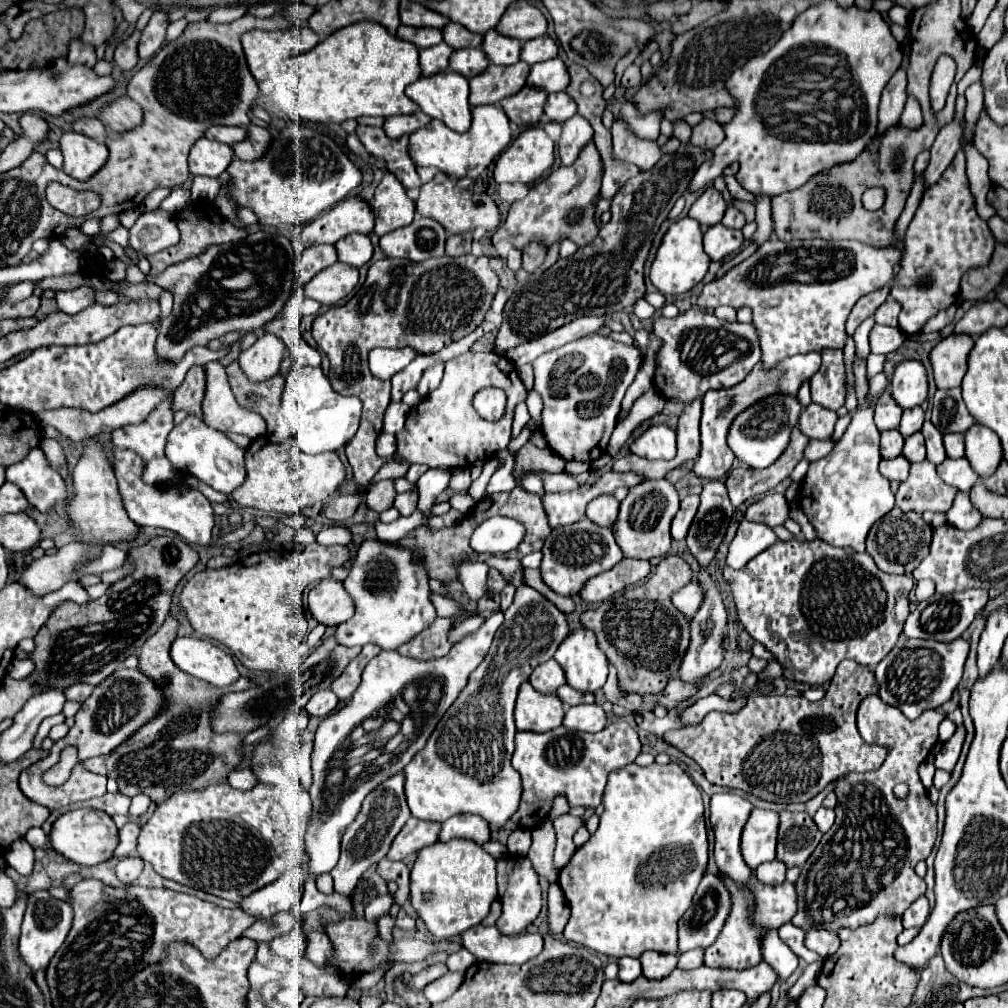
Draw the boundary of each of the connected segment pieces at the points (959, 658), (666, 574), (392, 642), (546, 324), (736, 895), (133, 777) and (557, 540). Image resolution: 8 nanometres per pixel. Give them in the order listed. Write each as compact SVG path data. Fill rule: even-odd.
M904 638L874 670L880 686L880 698L890 706L900 708L908 718L918 718L924 710L938 708L952 698L952 692L962 678L966 656L968 644L962 638L950 644Z
M668 554L666 558L660 560L656 566L656 572L638 588L626 590L620 598L610 598L602 602L598 608L586 610L580 614L582 626L590 628L596 638L600 650L608 656L610 664L616 666L618 670L618 684L624 692L634 692L634 694L658 694L666 688L670 676L680 670L682 656L686 654L686 648L690 646L690 618L684 618L680 612L670 612L670 596L686 586L692 580L692 570L688 562L676 554Z
M364 540L352 560L350 576L344 580L344 586L356 602L354 616L348 622L342 622L334 634L344 646L378 644L384 650L396 650L428 628L436 618L436 610L430 602L428 574L424 566L412 562L412 552L406 548Z
M682 144L676 152L664 154L658 160L658 164L652 166L650 170L638 174L636 178L630 178L614 196L614 202L610 206L612 220L606 226L602 226L598 238L594 242L590 242L588 246L578 248L578 252L574 256L560 258L550 270L546 270L540 278L530 280L530 284L526 284L520 292L516 292L516 296L510 298L510 302L506 304L506 310L504 310L504 322L498 330L494 348L498 352L506 354L510 348L524 344L526 340L536 340L538 336L544 336L546 332L554 332L556 328L564 326L566 320L572 322L582 316L610 316L618 310L634 306L636 300L644 298L644 294L646 294L644 262L648 258L648 250L654 240L654 234L658 232L660 224L666 220L674 202L688 190L694 170L698 170L698 166L702 162L706 162L708 158L712 158L712 150L702 150L694 144ZM626 244L642 244L642 246L634 254L630 254L626 250Z
M718 874L720 880L726 884L730 898L732 898L732 910L726 918L726 924L718 936L718 940L704 950L704 964L710 968L730 968L730 970L746 970L756 966L762 960L762 936L770 930L778 930L782 924L790 922L794 918L794 912L798 910L794 884L788 880L778 886L766 886L756 880L756 876L750 878L746 886L736 886L728 876Z
M168 616L162 628L146 640L144 648L138 654L140 672L158 682L160 692L164 692L162 696L166 700L166 706L162 716L156 716L154 720L150 720L150 724L144 724L144 728L138 728L138 732L134 732L130 740L122 742L108 756L90 758L84 762L90 772L114 778L118 782L120 794L130 798L136 794L146 794L154 804L162 804L162 800L170 798L176 788L182 786L184 790L198 790L206 788L206 784L220 784L228 778L230 770L238 768L242 762L244 736L234 736L232 732L214 732L212 712L214 704L218 704L218 700L226 692L246 690L250 686L250 680L240 678L238 682L230 684L230 688L214 688L190 674L184 674L170 658L170 644L176 638L176 628L178 622Z
M582 518L570 526L554 528L544 542L542 554L544 554L540 564L542 580L556 594L562 594L562 596L576 596L586 584L586 580L614 568L624 558L620 546L614 540L612 528L602 528L588 518Z

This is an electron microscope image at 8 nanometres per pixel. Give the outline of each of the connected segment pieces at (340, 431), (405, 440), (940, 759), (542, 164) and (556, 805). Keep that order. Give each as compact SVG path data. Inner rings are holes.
M296 362L286 376L280 412L288 420L294 439L308 454L320 454L344 446L358 430L360 410L362 402L358 398L340 396L332 390L328 378L322 374L322 368L310 368Z
M466 352L446 362L444 378L428 398L410 410L406 428L396 434L398 450L408 464L426 464L430 468L470 468L476 460L488 460L504 450L512 438L512 410L518 402L526 400L528 388L522 384L514 364L494 352ZM484 386L498 386L506 392L506 416L498 422L488 422L474 412L472 398Z
M960 724L954 732L954 736L950 740L944 742L942 750L938 752L936 756L936 768L942 768L942 770L948 770L952 772L956 762L958 762L958 756L960 756L960 748L962 748L962 742L964 742L964 726Z
M542 128L524 130L496 160L494 180L532 184L554 164L554 142Z
M563 795L557 796L554 799L548 819L553 821L555 818L569 812L569 810L570 807L568 805L567 799Z

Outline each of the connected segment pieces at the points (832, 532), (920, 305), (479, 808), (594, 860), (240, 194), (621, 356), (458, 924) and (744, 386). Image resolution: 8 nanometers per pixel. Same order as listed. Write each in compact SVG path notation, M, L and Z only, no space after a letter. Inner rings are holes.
M884 372L876 374L870 380L870 388L866 394L866 408L858 408L852 414L852 422L848 424L842 440L832 448L832 452L828 456L824 456L818 462L812 462L809 465L808 472L801 483L799 504L810 520L810 524L816 530L816 538L820 538L822 542L830 544L830 546L838 546L838 548L852 548L856 552L864 550L864 540L868 530L872 528L872 524L876 520L880 520L884 514L888 514L894 508L894 494L890 490L890 482L886 478L880 476L878 472L878 464L882 460L880 456L880 434L878 428L874 424L874 400L890 386L890 380L886 378Z
M958 150L956 156L954 156L954 160L950 162L950 166L948 166L948 168L942 172L942 176L938 178L938 182L936 182L934 186L930 186L930 188L924 192L922 202L920 202L920 206L918 206L918 210L916 210L916 214L914 214L910 226L908 226L908 240L906 240L906 236L904 236L904 262L902 265L900 264L900 268L896 273L902 274L902 291L894 292L894 285L890 291L890 295L893 296L896 302L900 302L900 306L902 306L902 312L900 312L900 330L906 332L908 336L912 336L912 334L920 332L920 328L926 324L926 320L932 318L936 312L940 312L940 310L952 306L952 304L956 302L956 298L958 298L958 292L960 292L960 278L962 278L962 274L964 274L966 270L970 270L970 268L978 268L978 266L982 266L982 264L988 264L988 260L990 260L990 256L992 256L992 250L994 250L994 237L988 228L987 222L984 222L984 220L976 214L975 198L970 191L968 176L966 176L966 154L964 154L964 150Z
M520 586L516 590L514 602L508 610L504 610L504 624L498 628L494 642L482 660L482 664L470 674L466 690L460 692L458 700L446 710L436 730L428 738L426 746L412 758L412 762L404 768L406 772L406 798L414 818L444 822L454 814L478 814L488 820L490 826L504 826L512 814L518 810L522 784L520 774L512 768L510 758L514 752L514 702L522 682L528 680L532 670L550 660L560 646L560 642L568 636L570 628L566 622L566 614L560 612L550 600L538 594L534 588Z
M674 762L644 768L630 764L610 772L602 804L604 812L596 834L592 834L590 840L578 848L572 860L560 870L560 888L572 908L564 938L614 958L640 958L646 950L676 954L678 918L686 912L686 908L690 908L690 900L708 864L702 792Z
M296 124L280 130L280 134L272 140L268 152L260 160L242 162L234 158L232 164L228 166L228 172L232 176L230 196L236 202L236 206L252 208L258 214L260 224L266 226L276 226L280 222L304 226L314 218L318 218L320 212L326 212L338 202L342 202L362 182L362 172L350 162L350 158L340 150L340 146L330 136L324 136L312 128L296 126Z
M600 334L574 340L538 356L532 362L534 388L544 398L542 432L548 448L564 460L592 462L600 458L618 422L624 392L632 384L640 364L642 354L636 346L626 346Z
M466 838L434 842L418 852L410 872L410 896L426 930L436 940L452 940L488 916L490 904L498 898L496 864L482 846Z
M810 352L810 354L798 354L798 356L790 356L788 360L778 362L778 366L774 368L762 368L762 362L756 364L756 370L750 372L750 376L746 376L746 380L738 382L734 388L724 388L724 390L708 390L704 394L704 406L702 406L702 420L700 420L700 456L694 462L692 474L698 478L708 478L708 480L720 480L724 478L734 462L734 452L728 448L726 444L726 436L730 430L730 424L734 422L734 416L738 416L738 412L744 412L746 408L750 408L750 404L764 400L766 396L772 394L790 394L796 396L800 390L800 384L810 380L820 368L820 354L818 352Z

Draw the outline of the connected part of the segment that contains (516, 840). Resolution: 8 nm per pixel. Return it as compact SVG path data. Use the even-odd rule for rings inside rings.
M516 828L508 838L508 850L512 856L526 856L530 848L530 830Z

